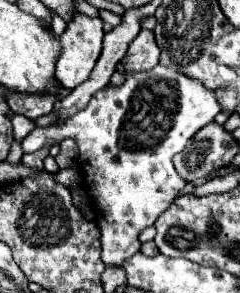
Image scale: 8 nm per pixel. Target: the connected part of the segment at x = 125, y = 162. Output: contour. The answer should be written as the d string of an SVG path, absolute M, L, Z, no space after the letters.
M158 64L152 70L128 74L126 82L118 88L106 86L102 92L96 92L94 100L90 100L90 104L82 112L74 114L70 120L56 122L46 128L34 128L22 140L22 150L34 152L44 144L58 144L62 138L74 136L80 148L78 168L84 176L84 188L90 196L96 214L96 224L102 234L102 262L106 268L116 268L122 266L122 260L134 256L140 250L138 234L144 228L154 226L154 220L176 200L178 192L186 186L186 182L176 174L172 166L174 154L182 152L188 140L202 126L212 122L220 112L222 106L216 94L200 80L188 78L182 72L176 72L174 68Z

